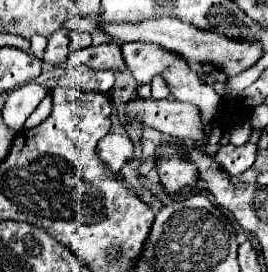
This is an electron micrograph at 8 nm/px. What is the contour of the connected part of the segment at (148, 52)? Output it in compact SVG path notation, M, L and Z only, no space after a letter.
M131 42L131 44L123 44L123 56L125 56L125 64L129 66L133 78L137 80L137 84L151 84L151 80L155 76L161 76L165 80L165 84L169 86L171 94L181 100L181 102L191 102L199 108L201 118L205 122L213 122L217 118L219 112L219 102L221 98L217 96L217 92L213 88L209 88L209 84L201 84L201 78L197 74L197 70L191 70L191 66L187 64L187 60L175 52L169 52L157 44L149 44L149 42Z

